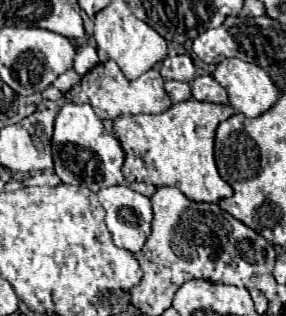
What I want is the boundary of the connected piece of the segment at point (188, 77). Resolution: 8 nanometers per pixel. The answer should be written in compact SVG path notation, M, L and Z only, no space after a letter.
M176 55L176 57L166 57L162 61L160 75L164 77L164 81L176 79L176 81L190 83L196 75L196 69L194 69L194 63L188 55Z

